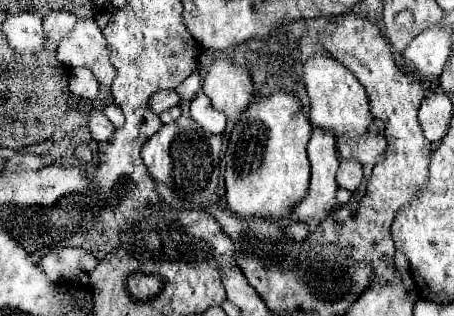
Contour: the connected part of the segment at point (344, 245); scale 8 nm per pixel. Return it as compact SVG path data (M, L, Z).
M362 16L338 18L330 22L318 34L318 38L322 46L346 68L350 68L364 84L372 116L386 124L384 134L388 140L388 148L372 170L364 198L360 202L352 202L334 210L328 220L320 224L318 232L314 232L314 244L332 246L332 250L336 248L336 252L354 260L368 260L378 270L392 258L390 224L394 220L394 214L402 206L408 206L428 180L430 142L426 140L418 124L418 108L424 98L422 84L416 76L410 76L396 66L390 46L384 40L380 28Z

